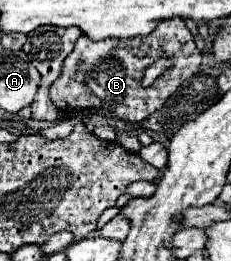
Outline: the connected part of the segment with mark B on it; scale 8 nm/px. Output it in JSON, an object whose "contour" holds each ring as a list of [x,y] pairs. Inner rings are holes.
{"contour":[[[178,17],[162,21],[148,37],[92,41],[82,35],[76,41],[74,51],[64,59],[60,77],[50,85],[50,99],[60,111],[106,109],[118,119],[140,123],[154,111],[162,109],[180,83],[198,71],[200,63],[202,55],[196,49],[186,23]],[[160,59],[170,59],[172,69],[166,69],[150,89],[144,89],[144,85],[140,85],[144,69]]]}

